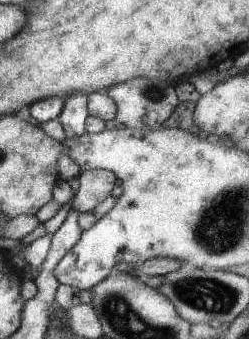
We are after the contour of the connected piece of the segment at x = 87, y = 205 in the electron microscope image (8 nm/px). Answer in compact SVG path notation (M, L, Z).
M90 169L82 170L79 178L79 191L71 203L73 211L91 213L97 205L111 195L118 177L109 170Z

